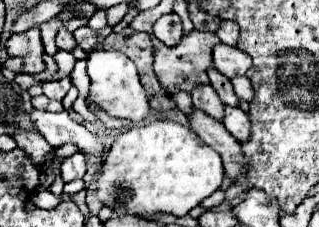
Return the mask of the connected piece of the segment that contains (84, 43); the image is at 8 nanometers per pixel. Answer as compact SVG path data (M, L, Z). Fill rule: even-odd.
M88 26L78 28L74 34L76 34L76 40L78 40L78 44L80 44L80 48L82 48L84 52L90 52L90 50L94 50L94 48L96 48L98 34L96 34L94 30L90 30Z

